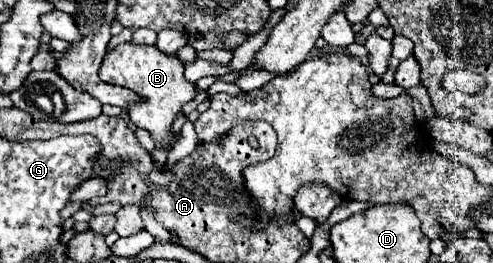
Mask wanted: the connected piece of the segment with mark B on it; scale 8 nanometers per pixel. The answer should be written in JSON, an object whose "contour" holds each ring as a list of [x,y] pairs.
{"contour":[[[122,43],[114,51],[108,51],[108,55],[104,57],[100,79],[104,83],[120,85],[134,91],[142,101],[128,105],[130,121],[136,127],[146,129],[158,149],[172,147],[178,137],[178,133],[172,131],[172,123],[182,113],[182,107],[196,97],[196,85],[186,81],[184,65],[178,61],[178,57],[166,57],[164,53],[158,53],[154,45]]]}

